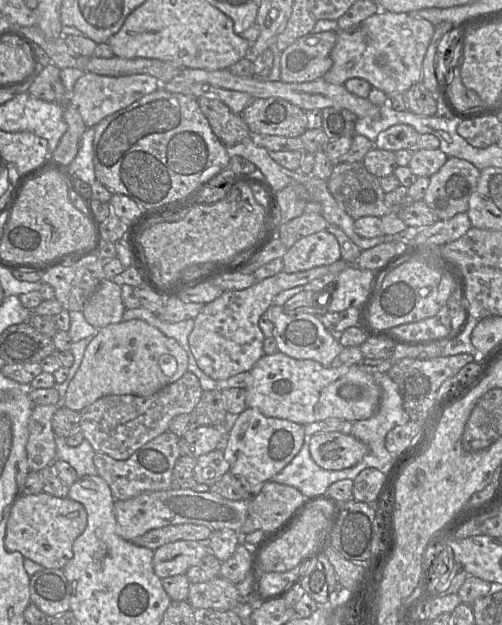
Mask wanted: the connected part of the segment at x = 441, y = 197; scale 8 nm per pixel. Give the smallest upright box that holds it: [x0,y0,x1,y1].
[424,157,480,219]

